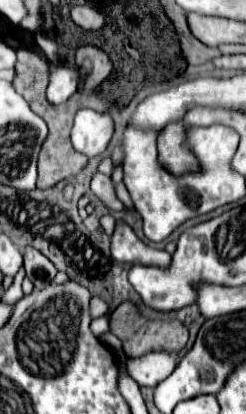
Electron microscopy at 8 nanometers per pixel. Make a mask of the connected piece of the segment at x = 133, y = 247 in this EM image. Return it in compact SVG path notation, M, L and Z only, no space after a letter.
M125 221L115 223L115 231L111 235L111 255L121 263L145 263L155 267L167 267L171 261L167 251L151 249L141 243Z

